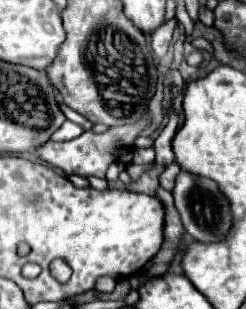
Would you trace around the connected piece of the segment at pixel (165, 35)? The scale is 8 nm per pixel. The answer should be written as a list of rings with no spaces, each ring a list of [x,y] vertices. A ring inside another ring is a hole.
[[[174,17],[160,26],[153,33],[150,45],[153,50],[155,60],[158,60],[158,56],[161,56],[160,54],[165,54],[169,49],[169,44],[172,40],[173,31],[177,24],[178,21]]]

